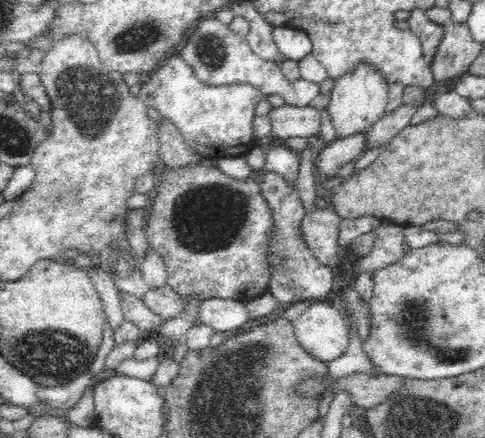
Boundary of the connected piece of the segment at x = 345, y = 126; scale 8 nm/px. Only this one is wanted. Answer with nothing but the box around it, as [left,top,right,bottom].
[327,65,389,138]

